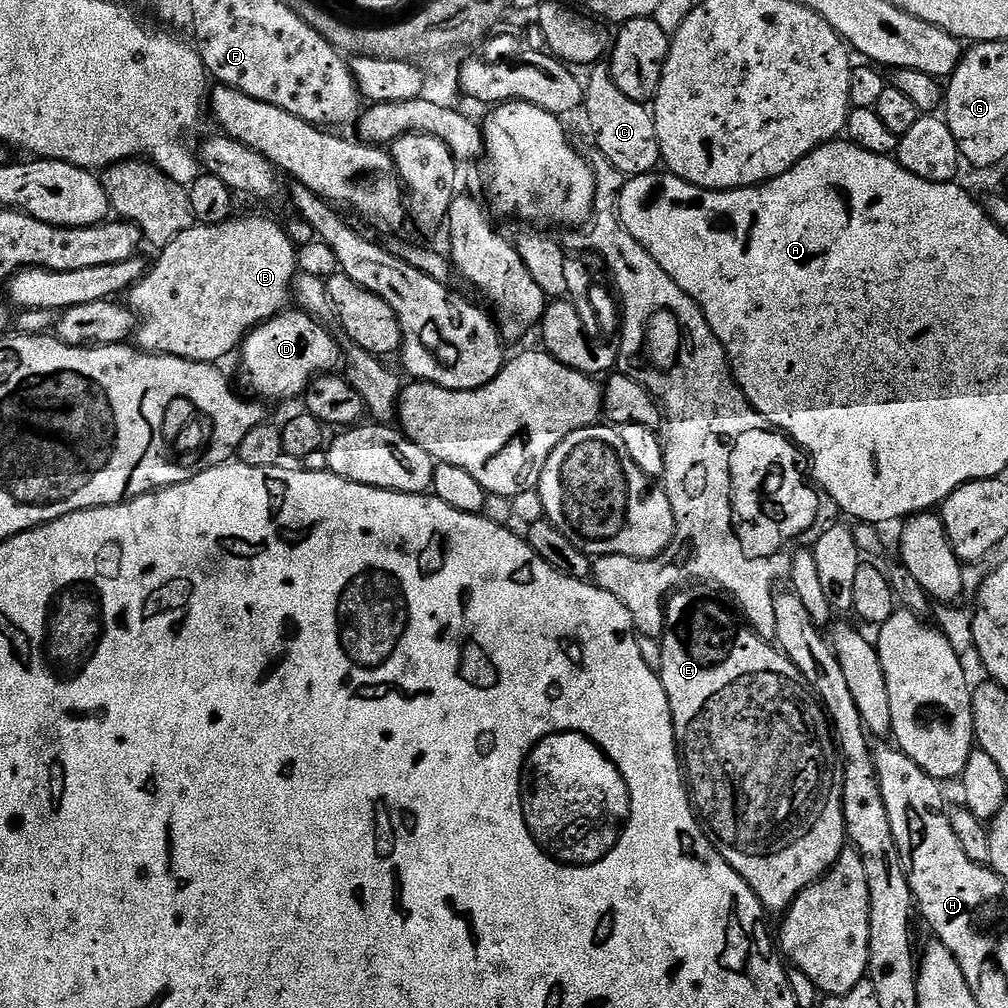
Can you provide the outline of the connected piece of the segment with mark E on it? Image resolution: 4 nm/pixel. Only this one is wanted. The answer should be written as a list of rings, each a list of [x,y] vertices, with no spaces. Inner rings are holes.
[[[685,586],[668,597],[664,610],[664,634],[659,639],[662,666],[658,675],[666,690],[666,698],[670,702],[672,724],[680,724],[676,743],[682,746],[682,768],[686,773],[686,784],[703,827],[710,833],[712,843],[722,854],[729,869],[744,881],[748,889],[754,890],[755,896],[760,899],[761,909],[768,911],[769,908],[772,912],[783,914],[792,905],[794,898],[802,894],[802,890],[821,880],[834,867],[836,859],[846,847],[844,769],[838,745],[834,739],[832,721],[829,720],[823,704],[820,703],[820,697],[808,685],[798,666],[794,666],[794,662],[786,659],[784,653],[769,643],[765,637],[760,636],[753,628],[749,628],[731,607],[728,609],[726,605],[719,604],[715,595],[717,596],[717,593],[708,586]]]

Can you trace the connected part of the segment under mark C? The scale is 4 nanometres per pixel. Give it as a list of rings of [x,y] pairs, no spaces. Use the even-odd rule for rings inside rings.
[[[596,66],[586,76],[583,107],[588,108],[588,124],[596,139],[595,151],[605,156],[625,177],[641,176],[661,163],[656,117],[647,103],[626,98],[607,67]]]

